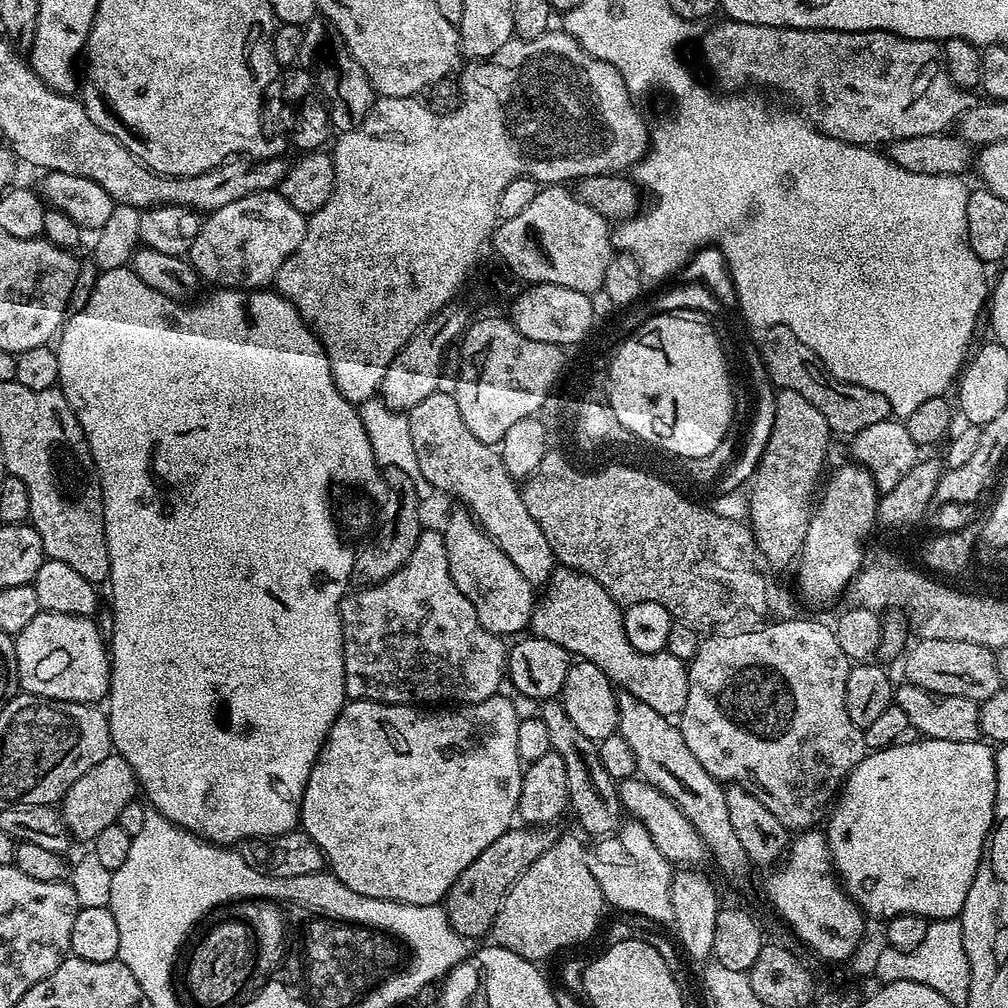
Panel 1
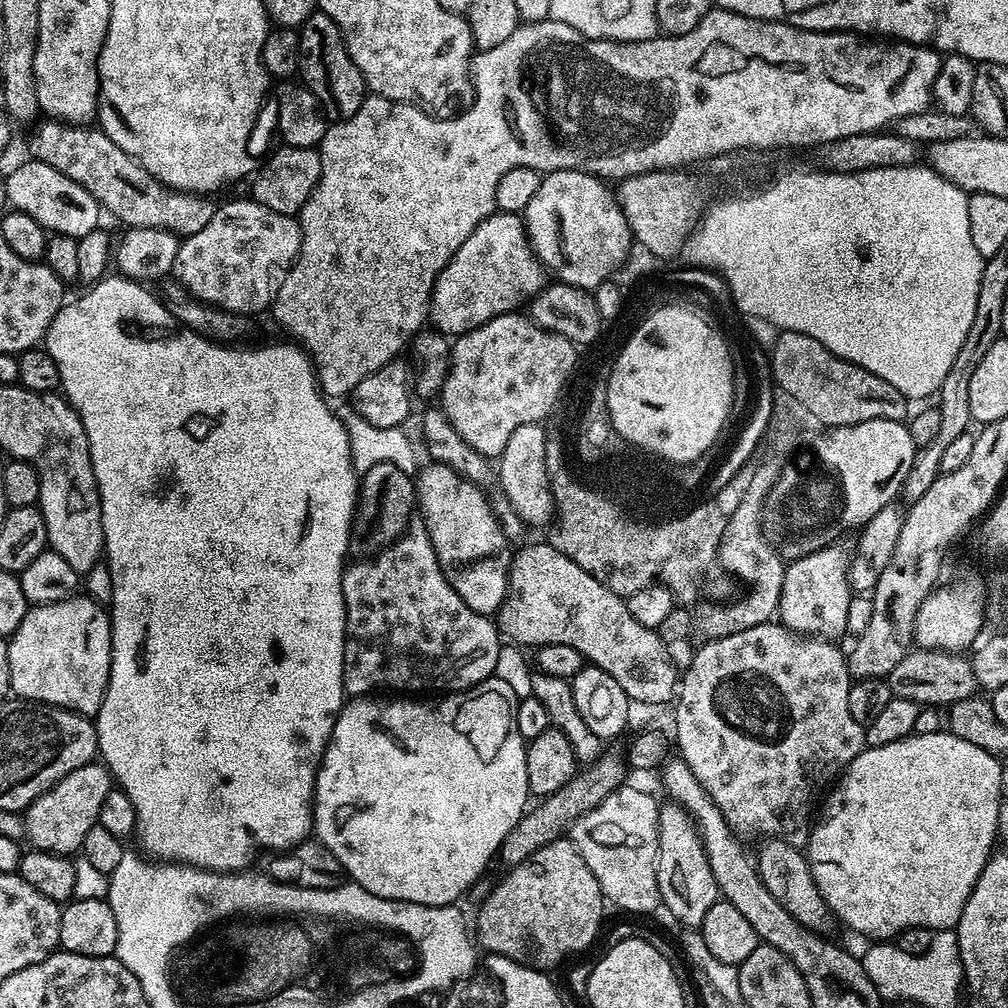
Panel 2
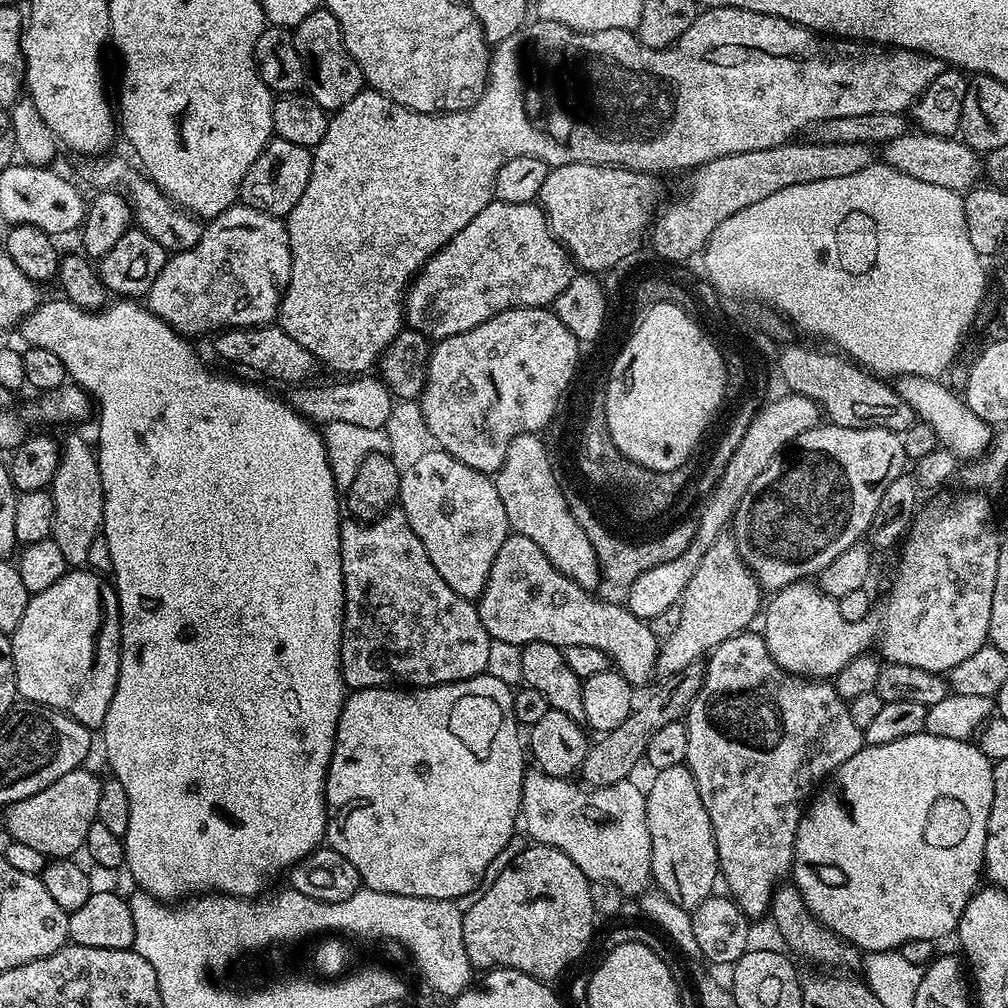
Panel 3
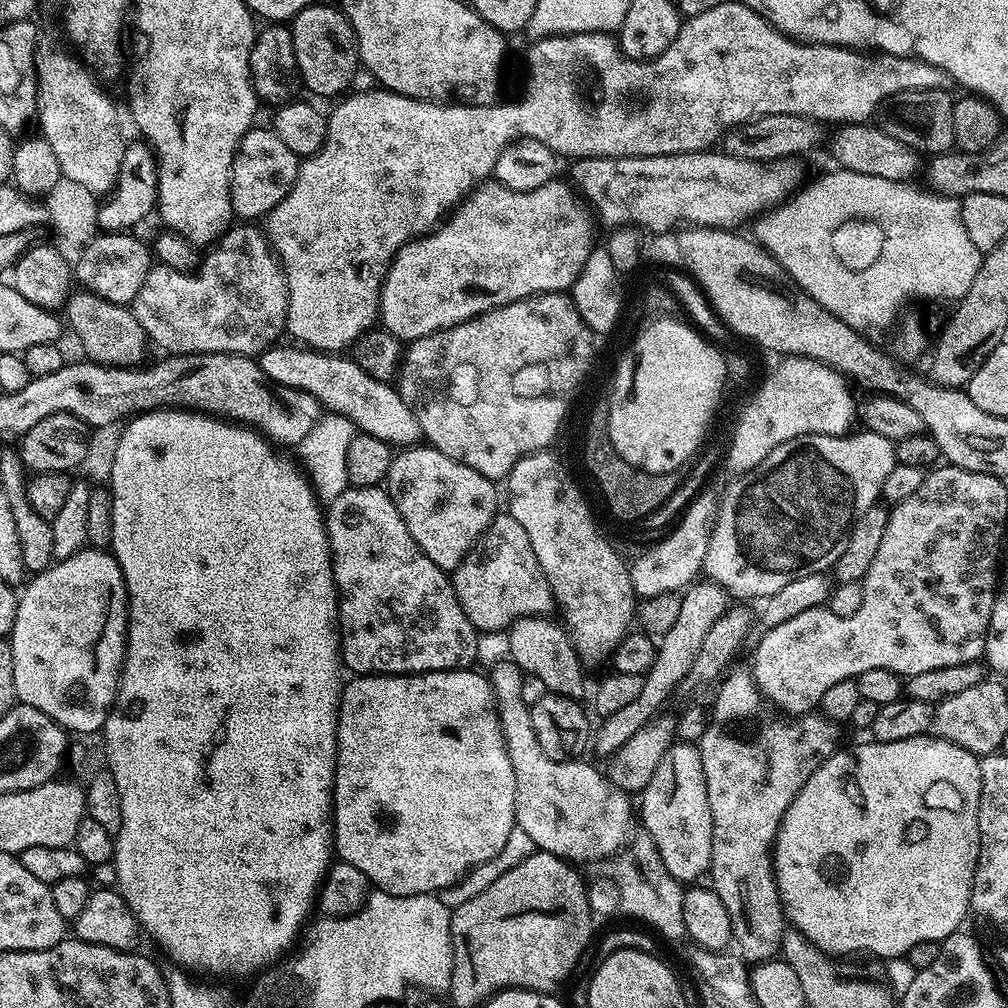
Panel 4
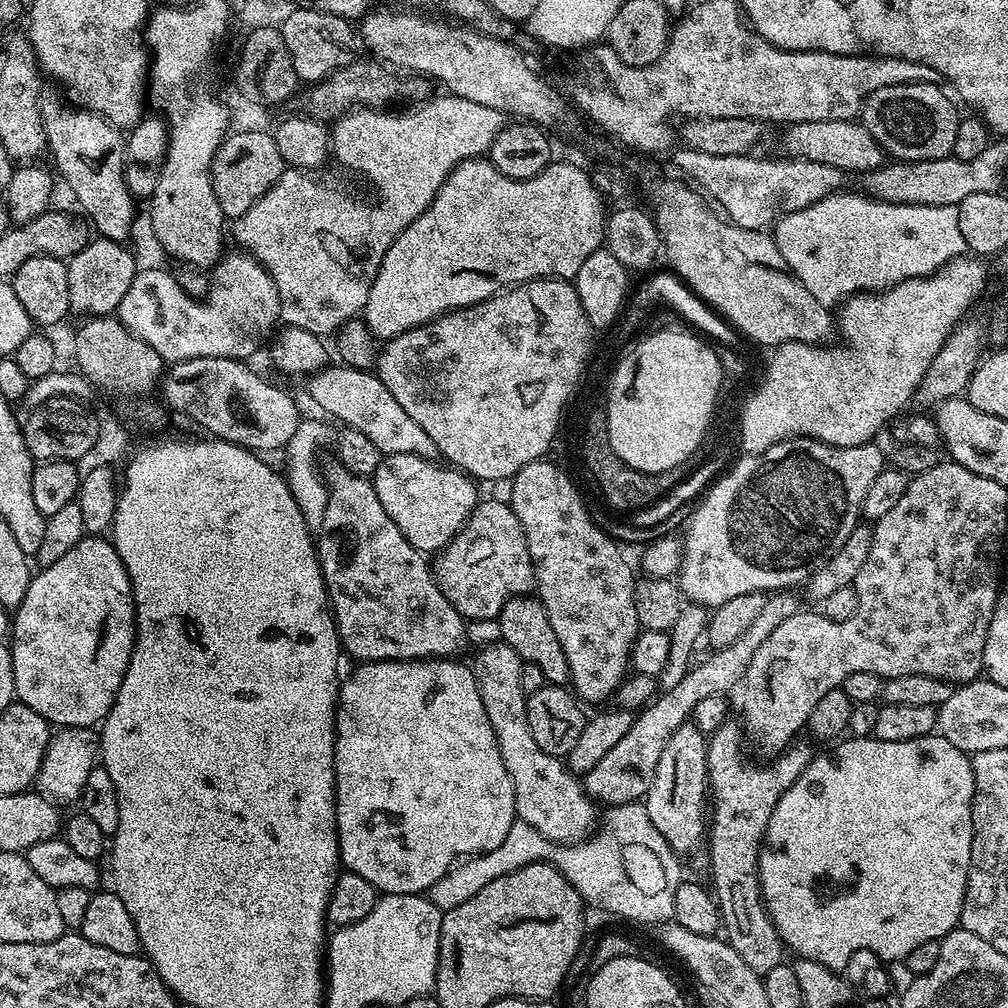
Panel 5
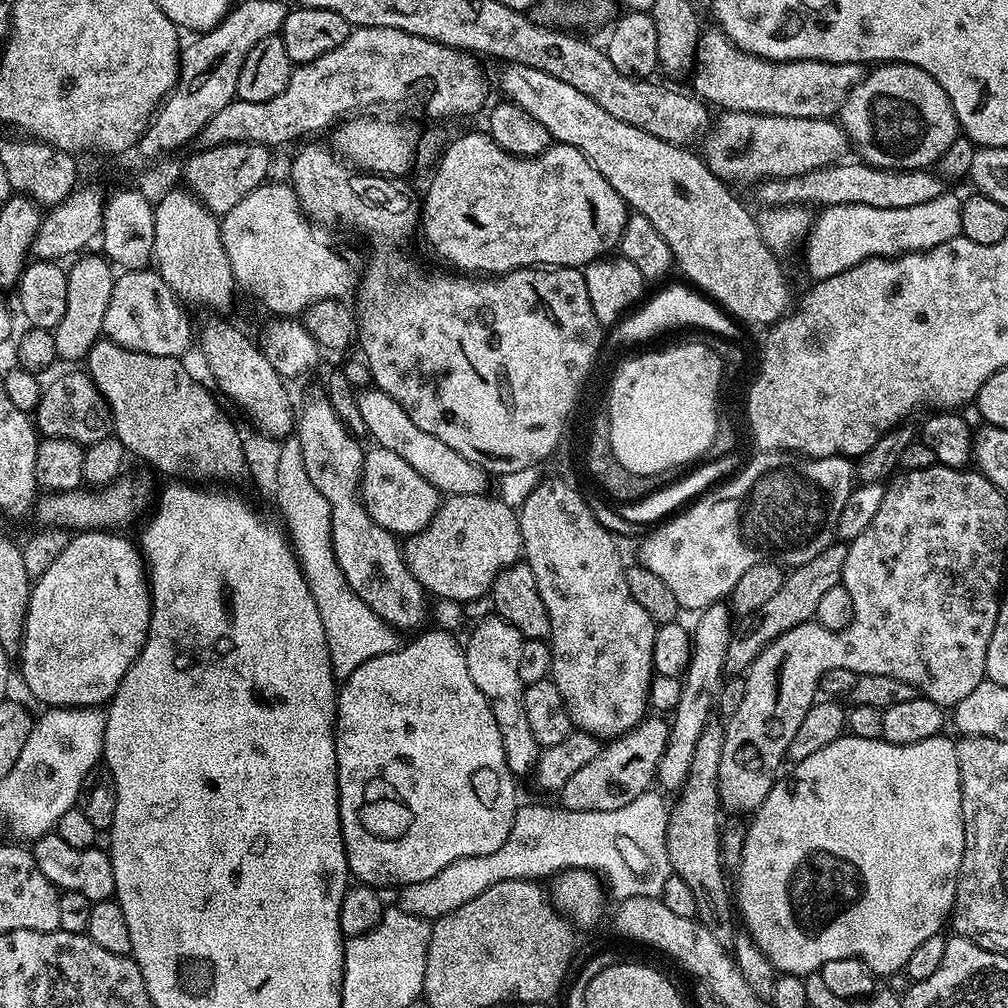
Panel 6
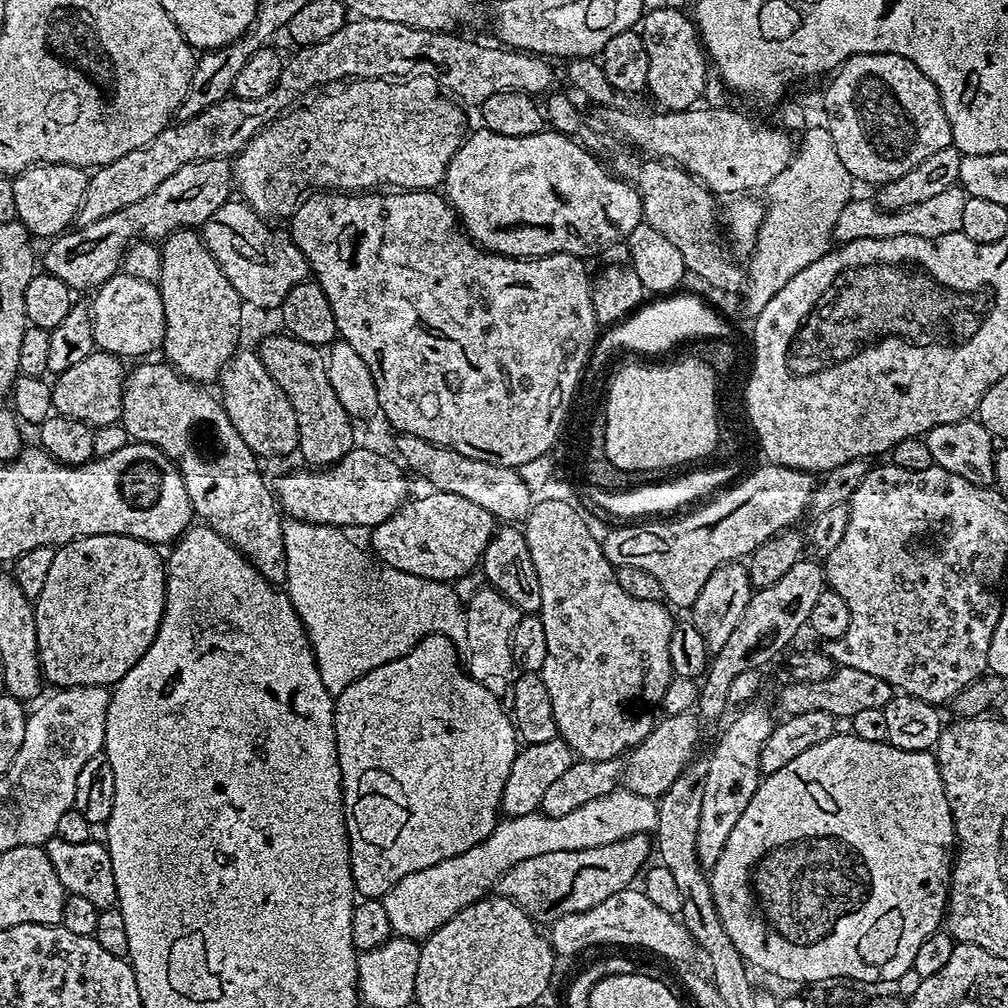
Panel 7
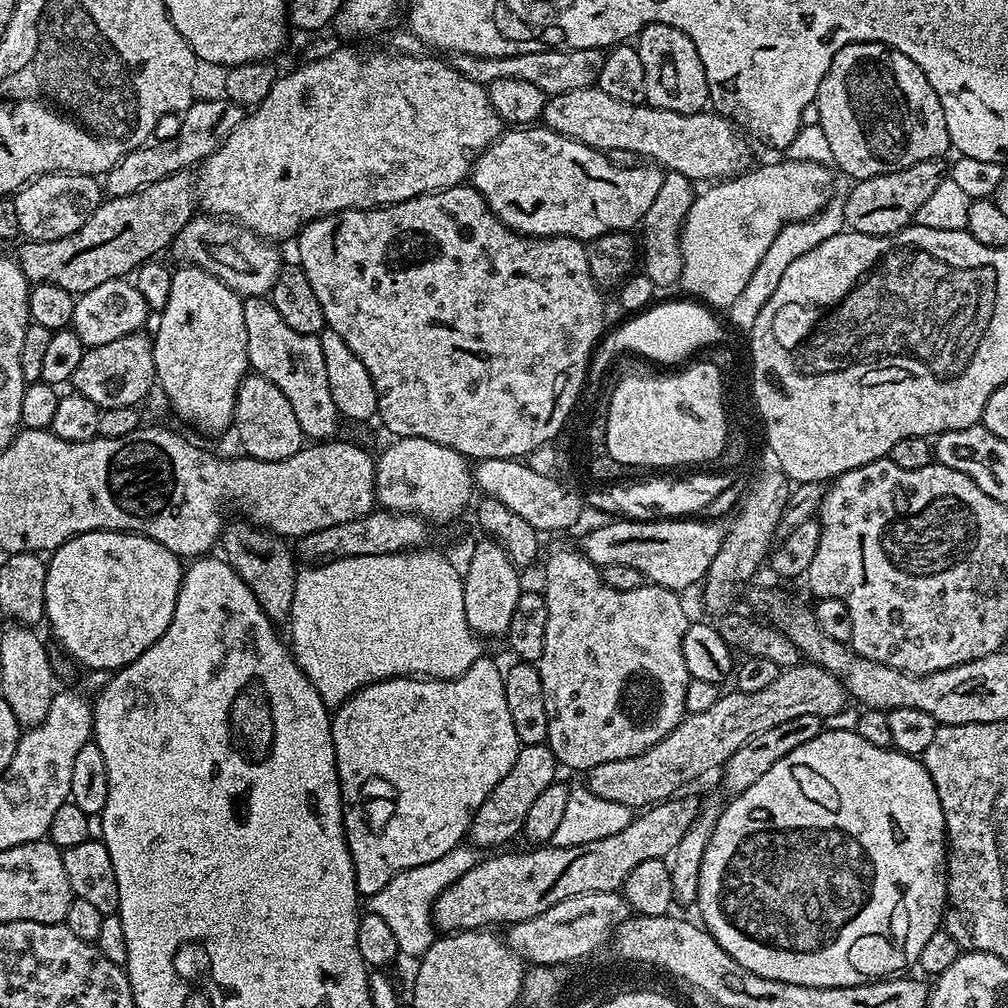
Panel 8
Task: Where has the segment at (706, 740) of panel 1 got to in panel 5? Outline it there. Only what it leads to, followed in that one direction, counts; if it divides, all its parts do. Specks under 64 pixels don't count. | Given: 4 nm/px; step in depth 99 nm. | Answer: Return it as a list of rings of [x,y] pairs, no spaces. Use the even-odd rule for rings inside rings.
[[[735,722],[718,726],[718,730],[707,737],[710,831],[706,844],[708,842],[708,864],[712,867],[710,888],[720,907],[723,931],[728,931],[728,945],[738,950],[738,958],[763,978],[774,966],[785,963],[786,949],[764,905],[760,889],[760,849],[778,798],[782,798],[806,766],[810,766],[814,749],[811,743],[796,742],[769,759],[772,760],[769,764],[751,764],[744,757],[744,740],[746,744],[745,733]]]

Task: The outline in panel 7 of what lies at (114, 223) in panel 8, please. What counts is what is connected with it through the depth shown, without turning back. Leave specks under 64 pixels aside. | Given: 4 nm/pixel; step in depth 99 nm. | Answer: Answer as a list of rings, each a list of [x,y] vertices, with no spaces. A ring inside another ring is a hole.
[[[227,159],[190,162],[182,166],[182,170],[174,170],[166,182],[146,194],[146,198],[134,202],[134,206],[126,206],[114,214],[98,218],[98,222],[81,224],[49,239],[48,249],[42,252],[43,271],[54,278],[62,278],[62,282],[73,290],[95,290],[121,271],[129,244],[138,240],[160,242],[182,228],[202,226],[233,192],[232,166]]]

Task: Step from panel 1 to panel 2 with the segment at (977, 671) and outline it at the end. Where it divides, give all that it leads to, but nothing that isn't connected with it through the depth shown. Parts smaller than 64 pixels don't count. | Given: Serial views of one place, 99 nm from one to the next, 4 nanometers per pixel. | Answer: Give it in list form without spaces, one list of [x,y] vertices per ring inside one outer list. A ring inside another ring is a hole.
[[[928,648],[910,650],[890,670],[886,677],[892,696],[906,698],[921,706],[951,706],[977,695],[978,685],[974,678],[971,659],[967,655],[954,652],[935,652]]]

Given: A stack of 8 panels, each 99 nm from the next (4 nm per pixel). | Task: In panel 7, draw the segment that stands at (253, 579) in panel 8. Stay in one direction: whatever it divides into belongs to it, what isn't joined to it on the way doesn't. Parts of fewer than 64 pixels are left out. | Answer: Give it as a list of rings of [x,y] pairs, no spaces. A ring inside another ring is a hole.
[[[140,362],[136,369],[127,373],[124,382],[124,397],[122,398],[122,414],[119,423],[123,424],[124,429],[128,431],[129,437],[133,441],[141,444],[149,444],[150,446],[158,446],[158,450],[162,450],[171,460],[176,461],[176,469],[182,474],[182,482],[186,486],[186,492],[190,494],[193,513],[197,517],[200,516],[207,527],[215,530],[226,542],[230,542],[242,553],[247,560],[254,566],[254,570],[258,570],[258,574],[262,574],[262,578],[266,578],[271,584],[280,586],[286,581],[286,546],[284,545],[284,520],[282,519],[282,509],[274,495],[270,484],[264,481],[264,476],[260,473],[261,461],[252,453],[250,446],[246,446],[246,442],[242,442],[242,434],[238,434],[238,430],[234,430],[234,422],[230,422],[230,418],[226,414],[223,403],[215,395],[212,396],[207,392],[203,383],[188,380],[185,376],[180,375],[175,368],[167,363],[160,364],[144,364],[148,362]]]

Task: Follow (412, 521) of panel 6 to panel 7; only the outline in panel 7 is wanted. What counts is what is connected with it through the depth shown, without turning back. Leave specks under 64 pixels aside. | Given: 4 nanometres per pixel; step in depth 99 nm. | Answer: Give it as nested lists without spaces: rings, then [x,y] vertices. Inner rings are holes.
[[[352,447],[337,464],[308,471],[312,472],[292,472],[274,484],[281,509],[294,520],[333,524],[345,530],[371,530],[386,522],[410,499],[405,469],[393,457],[373,451]]]

